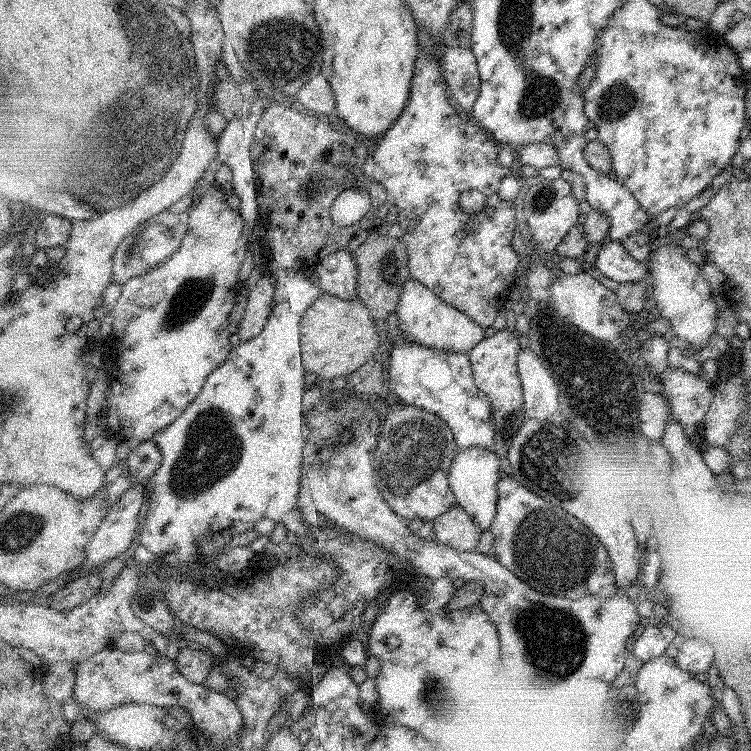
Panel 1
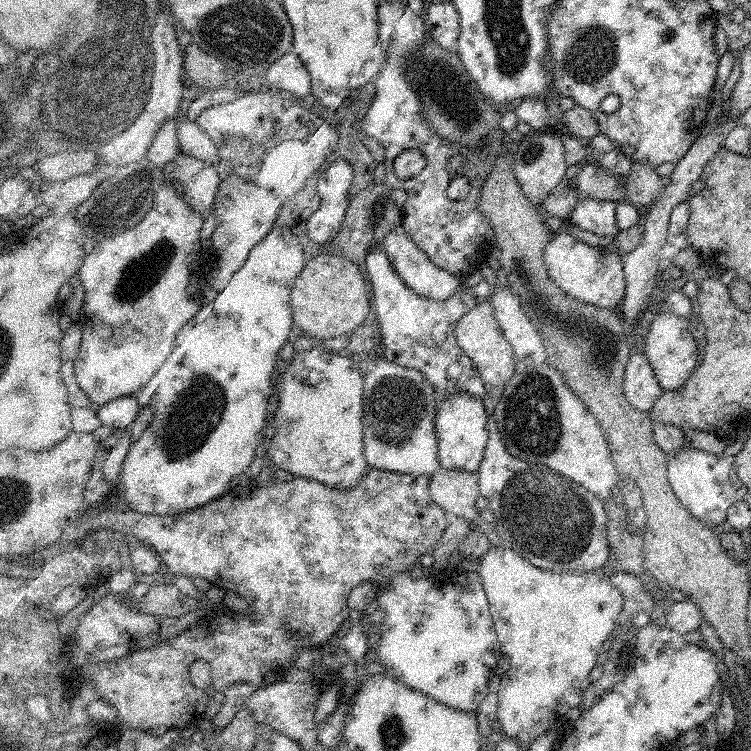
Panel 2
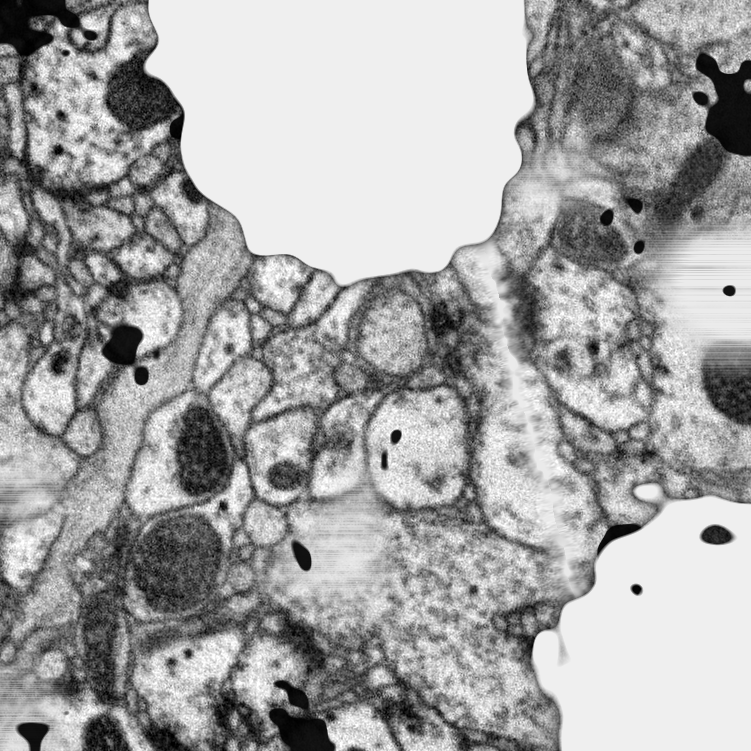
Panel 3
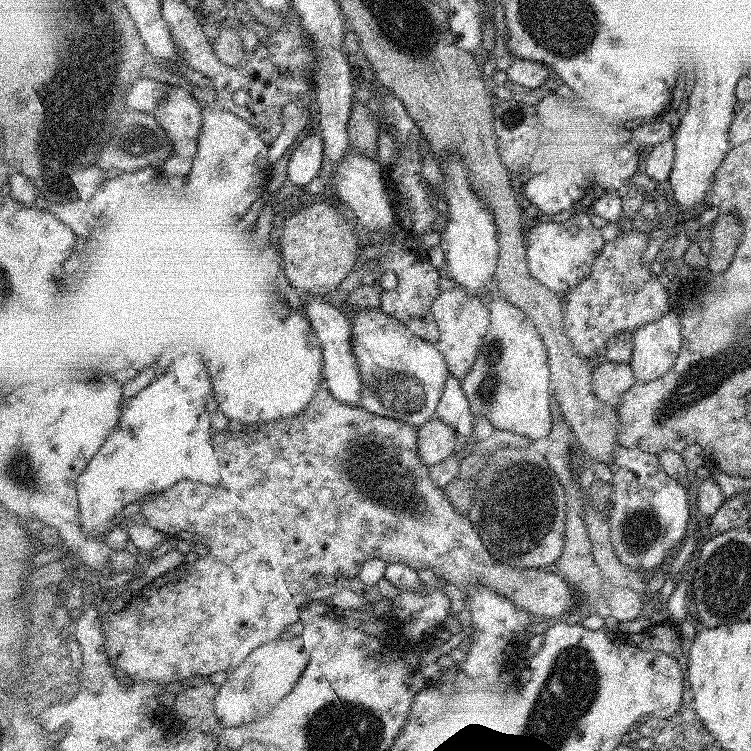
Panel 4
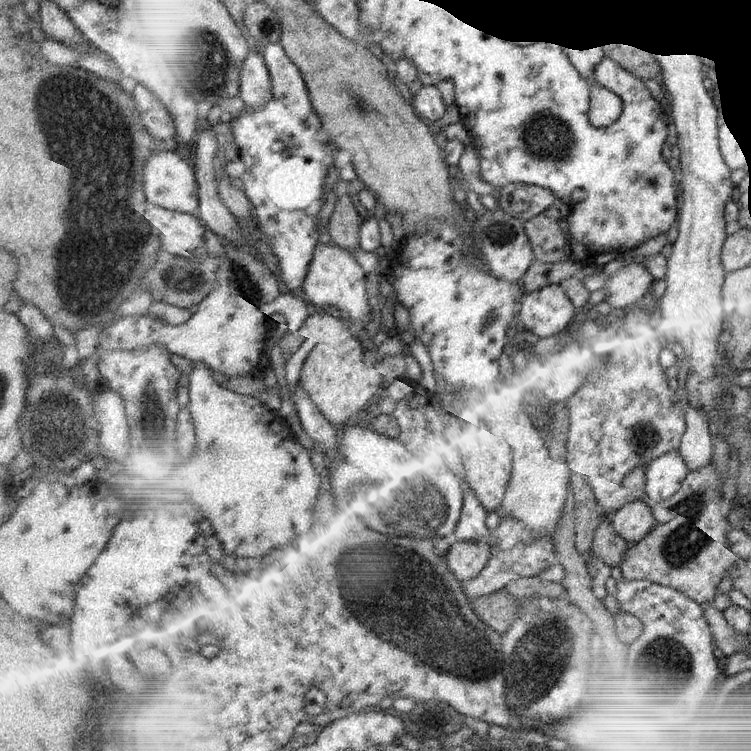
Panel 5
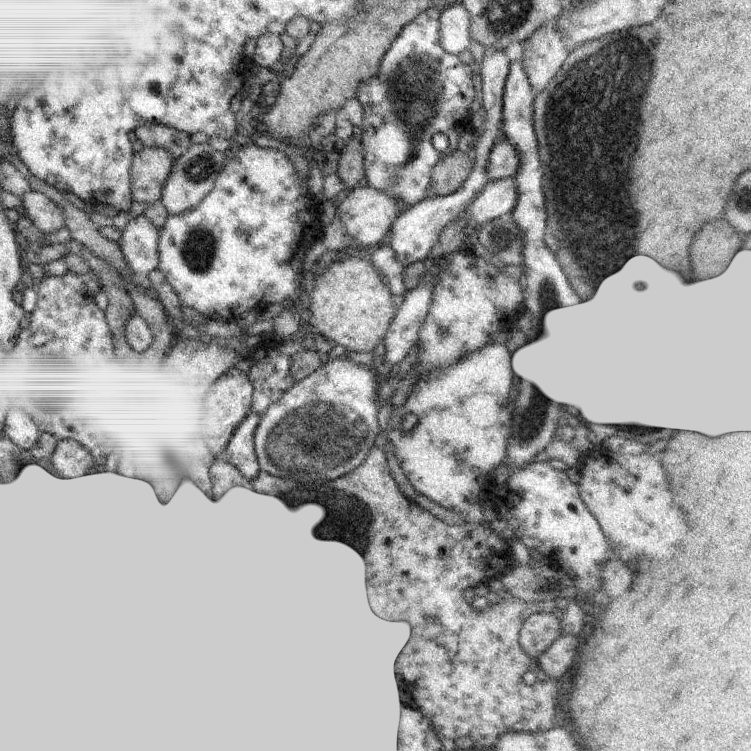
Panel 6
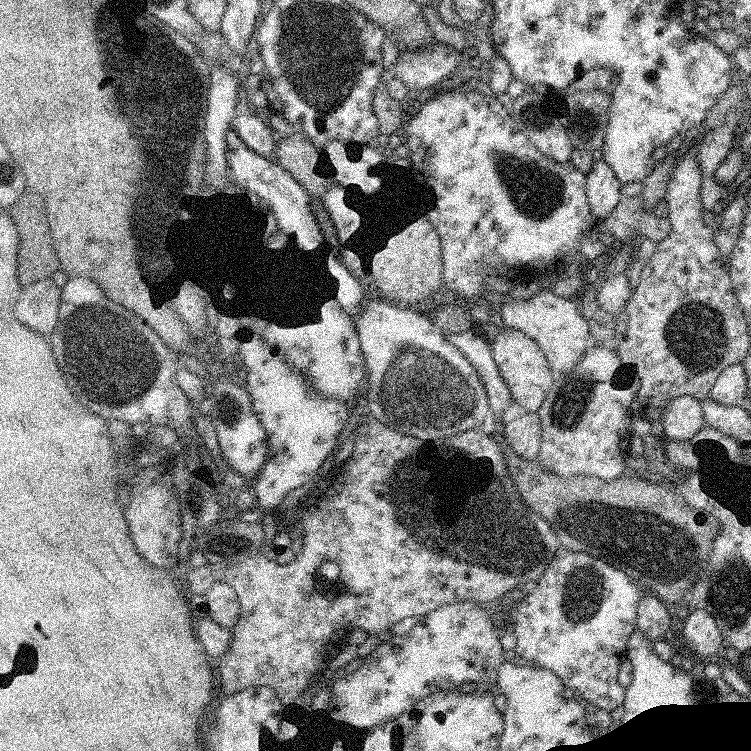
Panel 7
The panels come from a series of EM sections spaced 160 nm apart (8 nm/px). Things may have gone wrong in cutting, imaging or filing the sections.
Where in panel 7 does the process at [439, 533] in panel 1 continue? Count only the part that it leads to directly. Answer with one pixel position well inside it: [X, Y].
[525, 434]

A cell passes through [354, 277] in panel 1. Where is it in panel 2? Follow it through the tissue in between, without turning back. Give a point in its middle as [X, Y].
[334, 189]

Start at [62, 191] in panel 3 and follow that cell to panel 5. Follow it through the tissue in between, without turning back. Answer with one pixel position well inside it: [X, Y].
[527, 109]

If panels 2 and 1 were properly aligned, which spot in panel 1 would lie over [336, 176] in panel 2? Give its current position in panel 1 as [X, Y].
[353, 209]

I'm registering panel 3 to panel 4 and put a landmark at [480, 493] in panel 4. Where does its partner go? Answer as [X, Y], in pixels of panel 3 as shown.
[204, 560]

